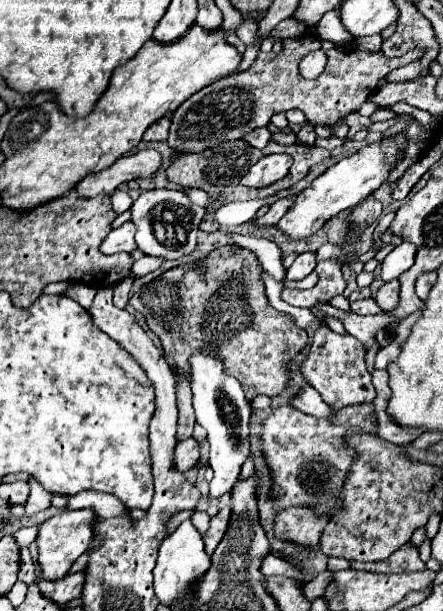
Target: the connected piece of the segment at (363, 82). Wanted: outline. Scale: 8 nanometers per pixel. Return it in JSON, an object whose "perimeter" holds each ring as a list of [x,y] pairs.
{"perimeter":[[[314,36],[286,40],[282,54],[258,52],[254,64],[246,72],[226,76],[202,88],[172,114],[168,146],[184,152],[202,152],[222,142],[242,138],[260,126],[268,126],[276,112],[288,112],[292,108],[302,110],[312,126],[326,124],[332,128],[338,118],[356,112],[360,104],[366,102],[366,98],[372,94],[372,90],[376,90],[378,80],[384,78],[390,70],[416,62],[424,56],[422,48],[414,48],[398,58],[388,58],[382,52],[350,50],[346,54],[330,48],[326,50],[326,70],[316,80],[304,80],[298,72],[298,64],[308,52],[320,48],[322,44]]]}

